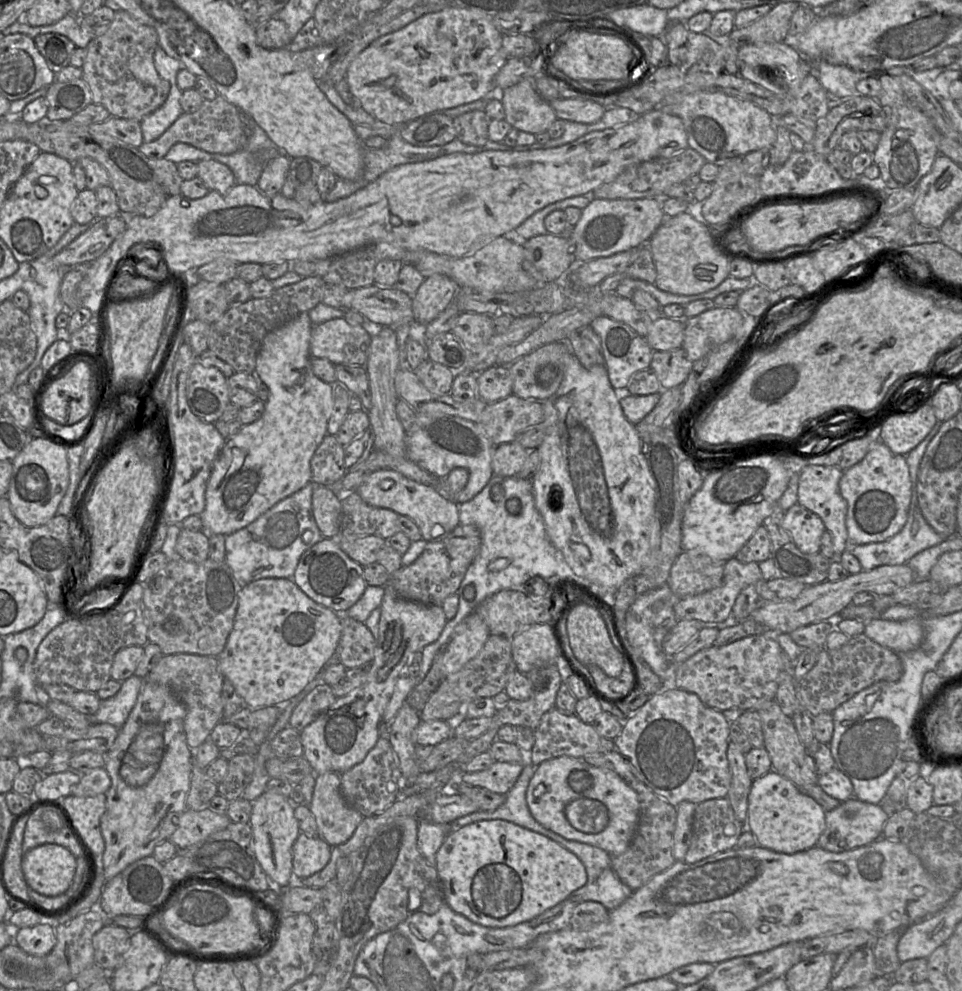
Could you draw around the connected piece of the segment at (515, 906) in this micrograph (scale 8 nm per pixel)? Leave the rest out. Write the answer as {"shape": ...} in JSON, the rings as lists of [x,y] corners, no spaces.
{"shape":[[[501,819],[453,828],[437,851],[436,869],[446,903],[471,922],[489,928],[511,927],[532,920],[587,882],[586,870],[575,854],[542,834]]]}

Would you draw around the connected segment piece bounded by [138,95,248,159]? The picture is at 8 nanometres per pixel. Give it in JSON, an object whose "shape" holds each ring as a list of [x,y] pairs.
{"shape":[[[221,95],[214,100],[204,100],[193,113],[183,112],[181,116],[156,140],[143,142],[139,151],[150,158],[164,158],[176,143],[187,143],[198,149],[214,154],[232,154],[247,145],[247,135],[240,118],[240,109]]]}

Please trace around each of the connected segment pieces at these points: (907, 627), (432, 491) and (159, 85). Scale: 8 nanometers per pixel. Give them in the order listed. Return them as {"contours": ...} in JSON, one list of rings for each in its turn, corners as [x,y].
{"contours":[[[[872,619],[865,622],[864,634],[881,646],[897,653],[917,649],[925,637],[924,628],[918,619],[903,621]]],[[[391,469],[370,473],[357,488],[357,492],[371,506],[390,509],[412,519],[426,542],[442,540],[460,524],[459,505],[456,502],[443,497],[434,485],[417,483]]],[[[116,9],[109,28],[101,35],[90,40],[86,47],[87,55],[82,66],[82,79],[92,93],[92,102],[104,106],[113,117],[141,121],[145,116],[157,110],[166,101],[170,83],[161,78],[155,66],[153,55],[158,47],[156,30],[136,20],[127,11]]]]}

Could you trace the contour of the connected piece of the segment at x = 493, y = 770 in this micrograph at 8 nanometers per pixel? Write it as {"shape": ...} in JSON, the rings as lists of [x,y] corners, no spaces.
{"shape":[[[496,761],[491,767],[478,772],[463,773],[462,782],[483,787],[497,794],[507,794],[514,786],[524,768],[524,763]]]}

